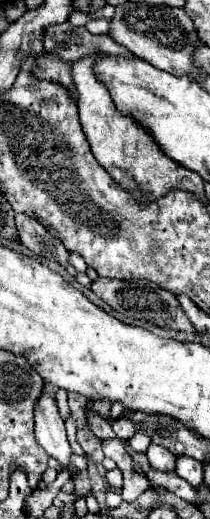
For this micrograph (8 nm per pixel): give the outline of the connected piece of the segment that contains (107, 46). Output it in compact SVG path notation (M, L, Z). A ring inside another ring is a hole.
M68 21L52 25L44 33L44 51L56 53L64 61L76 61L76 57L96 53L96 49L108 55L132 57L132 53L112 41L110 35L92 35L86 31L86 27L74 27Z

